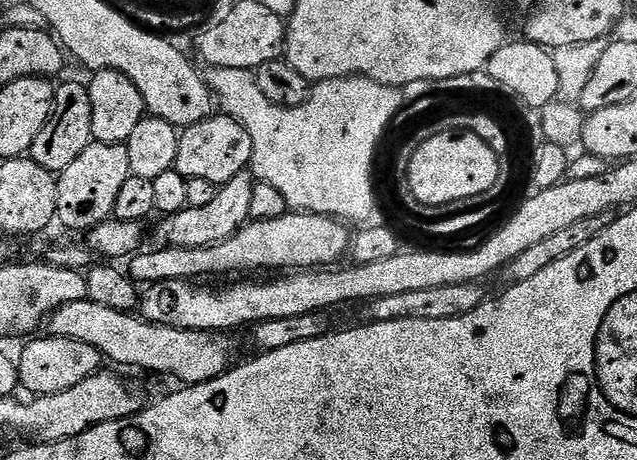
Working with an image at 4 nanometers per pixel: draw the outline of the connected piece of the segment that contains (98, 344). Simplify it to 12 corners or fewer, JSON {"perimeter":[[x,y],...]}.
{"perimeter":[[82,300],[45,325],[120,369],[204,384],[234,335],[190,332]]}

